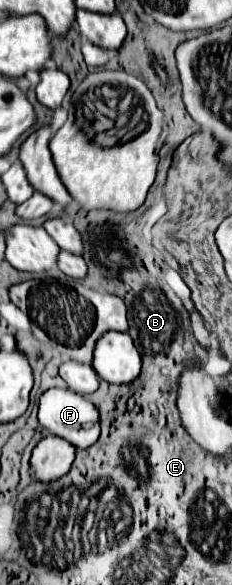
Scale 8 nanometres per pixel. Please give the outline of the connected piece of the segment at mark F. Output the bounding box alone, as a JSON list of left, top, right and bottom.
[38,389,100,449]

